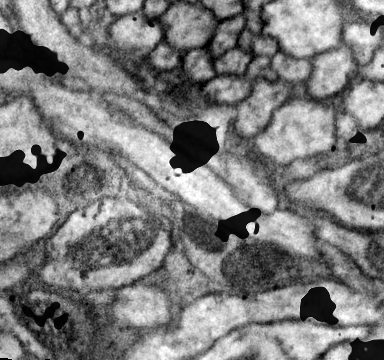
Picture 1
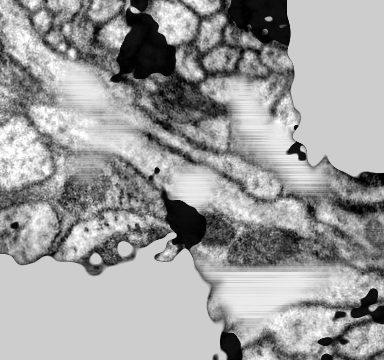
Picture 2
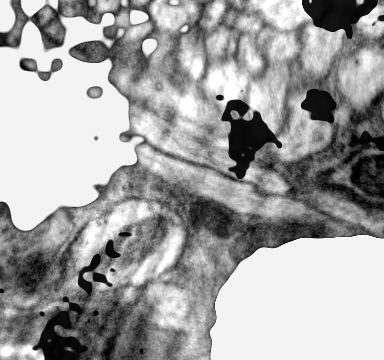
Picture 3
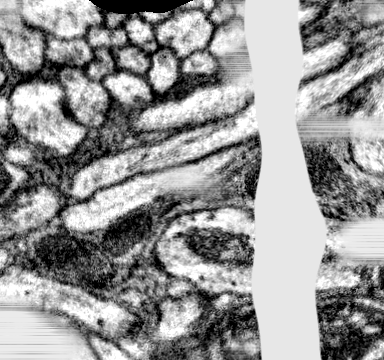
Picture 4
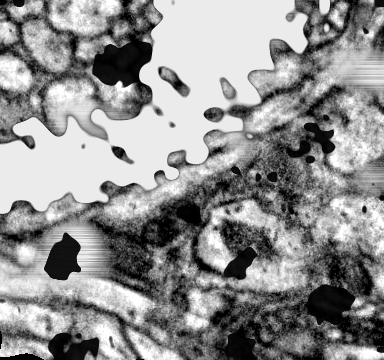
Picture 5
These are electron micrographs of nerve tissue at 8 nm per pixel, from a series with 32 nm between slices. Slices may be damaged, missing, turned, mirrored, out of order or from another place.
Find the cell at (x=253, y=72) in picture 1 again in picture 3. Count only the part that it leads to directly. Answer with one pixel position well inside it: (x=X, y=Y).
(x=246, y=51)

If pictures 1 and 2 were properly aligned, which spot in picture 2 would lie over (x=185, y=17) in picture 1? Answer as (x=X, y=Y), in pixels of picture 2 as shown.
(x=165, y=16)

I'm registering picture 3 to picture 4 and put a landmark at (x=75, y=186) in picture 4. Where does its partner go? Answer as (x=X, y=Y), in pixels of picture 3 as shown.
(x=281, y=182)

